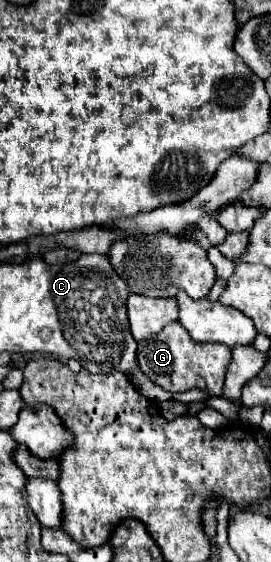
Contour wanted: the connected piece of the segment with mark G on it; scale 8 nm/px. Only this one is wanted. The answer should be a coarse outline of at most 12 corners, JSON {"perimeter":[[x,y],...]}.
{"perimeter":[[178,321],[138,343],[142,373],[172,393],[218,397],[230,347]]}

